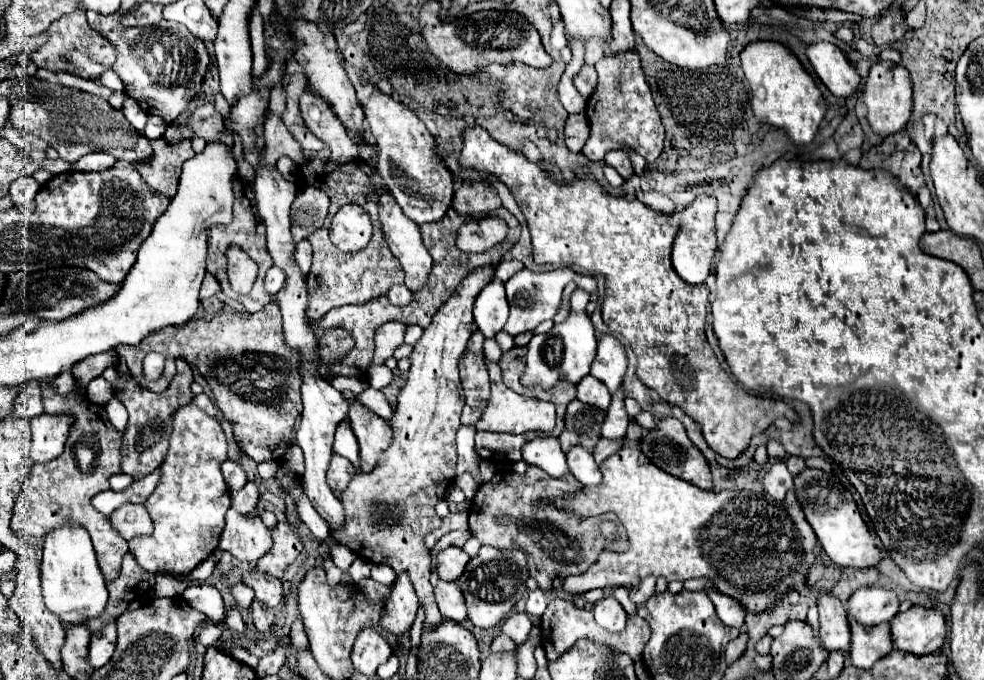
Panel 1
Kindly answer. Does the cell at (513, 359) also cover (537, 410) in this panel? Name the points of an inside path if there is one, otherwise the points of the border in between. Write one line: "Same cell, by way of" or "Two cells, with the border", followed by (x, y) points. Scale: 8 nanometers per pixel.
Two cells, with the border (498, 363), (502, 371), (503, 381), (507, 387), (516, 391), (519, 395), (544, 400)

